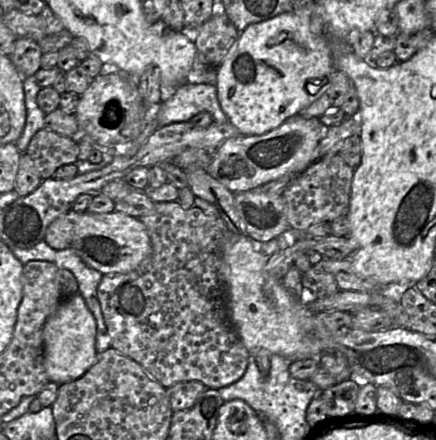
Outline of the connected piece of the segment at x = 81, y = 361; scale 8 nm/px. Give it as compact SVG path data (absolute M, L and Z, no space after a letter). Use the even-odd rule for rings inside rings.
M80 293L64 299L58 305L43 328L43 363L49 381L63 384L75 380L92 366L97 355L96 332L96 320Z

